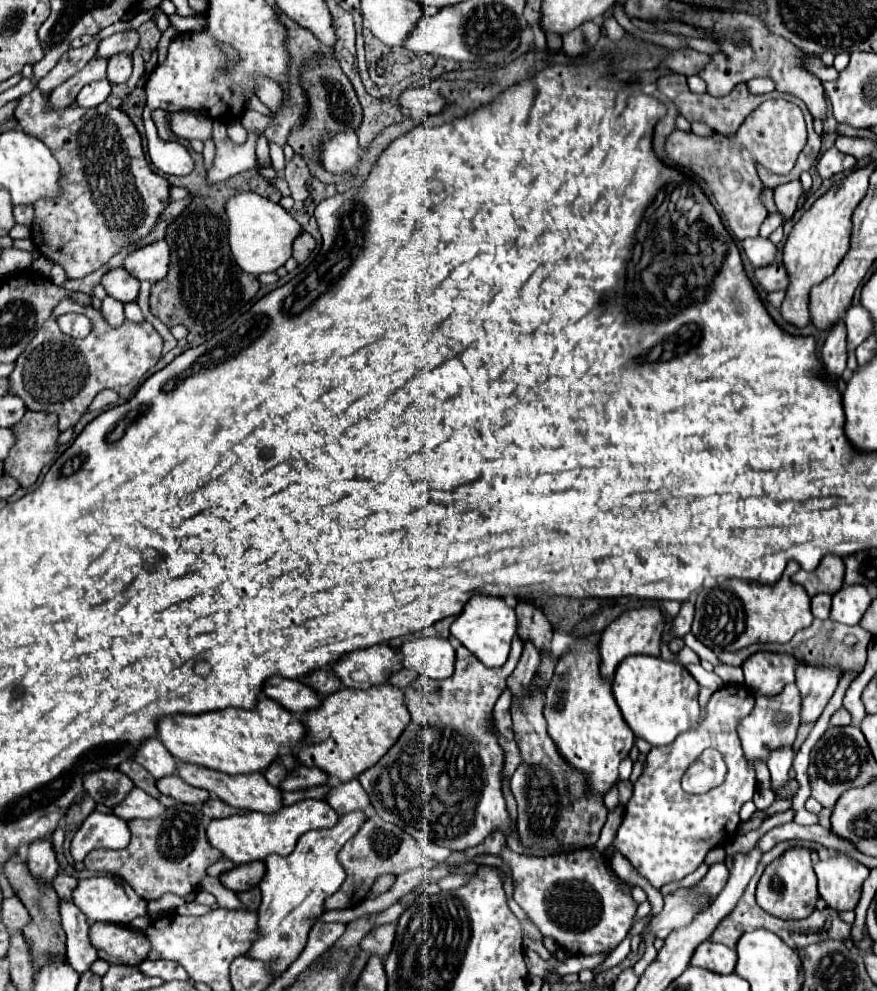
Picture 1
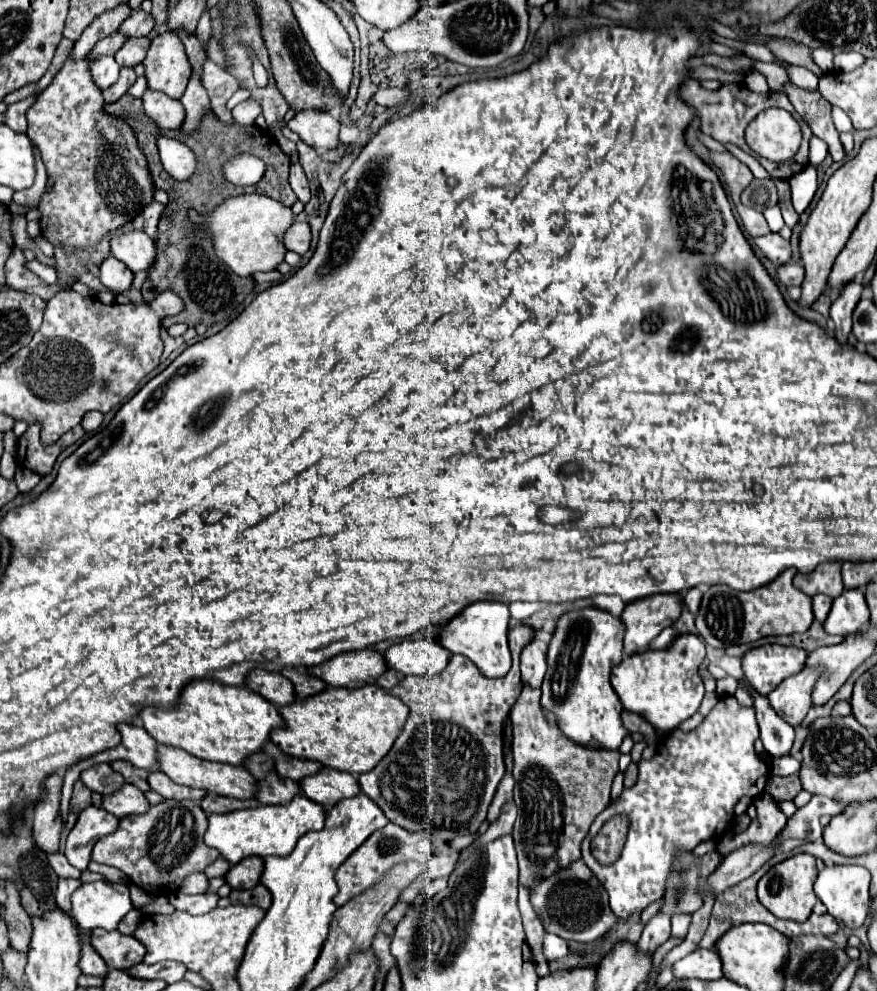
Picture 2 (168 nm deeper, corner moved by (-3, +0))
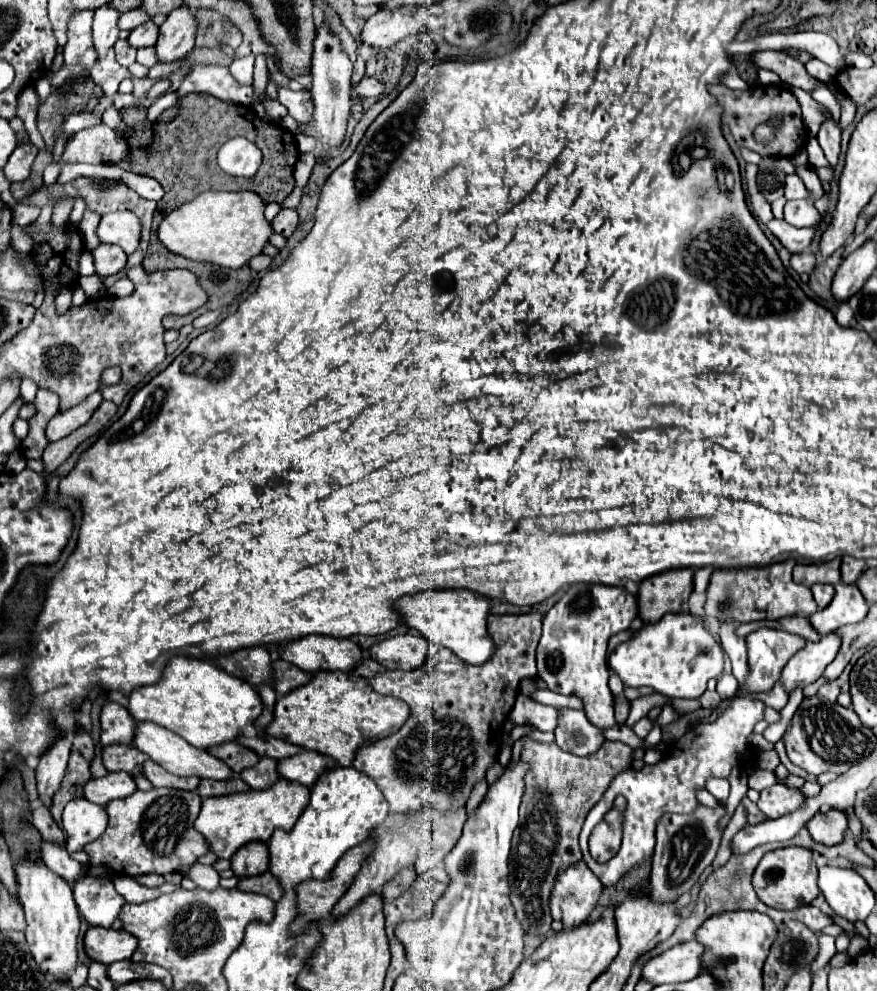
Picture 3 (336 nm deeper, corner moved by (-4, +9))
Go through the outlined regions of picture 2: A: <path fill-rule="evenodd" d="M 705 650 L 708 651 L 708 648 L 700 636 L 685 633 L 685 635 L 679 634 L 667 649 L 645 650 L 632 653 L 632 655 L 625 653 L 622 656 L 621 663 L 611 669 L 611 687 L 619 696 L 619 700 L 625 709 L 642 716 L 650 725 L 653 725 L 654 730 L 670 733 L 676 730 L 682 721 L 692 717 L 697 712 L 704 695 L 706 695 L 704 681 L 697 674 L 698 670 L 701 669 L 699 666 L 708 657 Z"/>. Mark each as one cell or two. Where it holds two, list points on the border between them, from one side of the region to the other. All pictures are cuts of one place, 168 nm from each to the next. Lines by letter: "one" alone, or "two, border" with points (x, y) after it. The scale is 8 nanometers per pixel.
A: one

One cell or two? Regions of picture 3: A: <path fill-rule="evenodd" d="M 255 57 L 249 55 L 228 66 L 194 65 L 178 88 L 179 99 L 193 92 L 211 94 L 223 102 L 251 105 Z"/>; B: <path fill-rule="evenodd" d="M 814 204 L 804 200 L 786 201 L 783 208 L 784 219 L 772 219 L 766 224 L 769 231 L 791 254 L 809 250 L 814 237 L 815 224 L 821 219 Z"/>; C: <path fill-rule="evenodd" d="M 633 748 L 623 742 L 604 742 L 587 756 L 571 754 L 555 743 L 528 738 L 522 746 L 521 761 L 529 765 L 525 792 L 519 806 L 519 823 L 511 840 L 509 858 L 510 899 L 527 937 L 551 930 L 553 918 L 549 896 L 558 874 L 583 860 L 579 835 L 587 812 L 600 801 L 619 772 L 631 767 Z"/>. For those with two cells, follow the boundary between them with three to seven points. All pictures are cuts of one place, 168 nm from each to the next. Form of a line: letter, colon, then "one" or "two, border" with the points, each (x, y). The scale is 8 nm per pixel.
A: two, border (228, 67), (231, 75), (240, 84), (250, 85)
B: two, border (782, 219), (794, 226), (812, 227)
C: one

